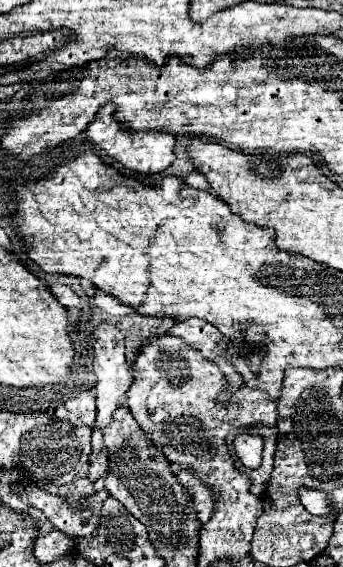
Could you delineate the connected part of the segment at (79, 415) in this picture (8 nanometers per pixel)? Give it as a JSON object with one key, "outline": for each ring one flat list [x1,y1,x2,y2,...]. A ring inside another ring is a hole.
{"outline":[[80,388,80,394,74,394,70,400,60,404,54,411,56,420,72,422,72,424,88,424,92,426,96,420,96,398,90,388]]}

